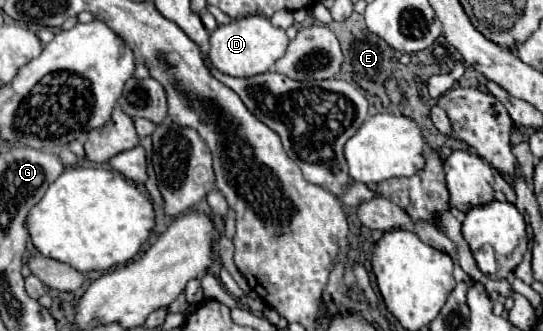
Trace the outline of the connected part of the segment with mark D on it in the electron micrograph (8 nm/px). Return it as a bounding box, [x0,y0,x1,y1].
[209,16,289,78]

